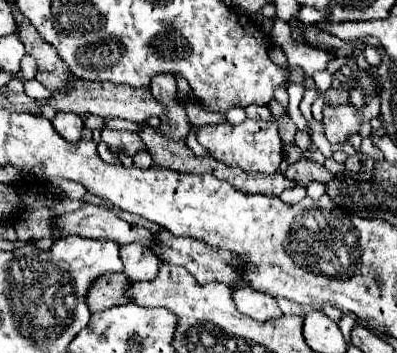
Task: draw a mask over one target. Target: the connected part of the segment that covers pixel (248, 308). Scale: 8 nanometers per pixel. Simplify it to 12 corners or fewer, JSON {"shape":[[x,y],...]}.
{"shape":[[249,286],[233,292],[243,316],[257,322],[281,316],[273,296]]}

